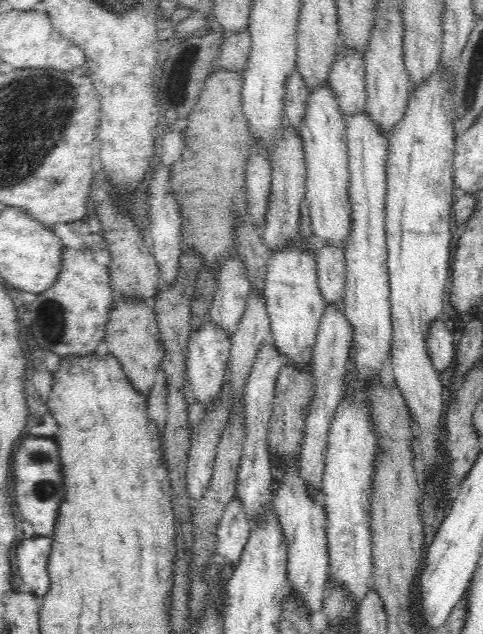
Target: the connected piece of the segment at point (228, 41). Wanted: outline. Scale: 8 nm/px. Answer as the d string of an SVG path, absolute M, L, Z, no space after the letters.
M248 27L239 33L226 33L219 48L219 64L229 70L243 71L247 64L251 46L250 35Z

